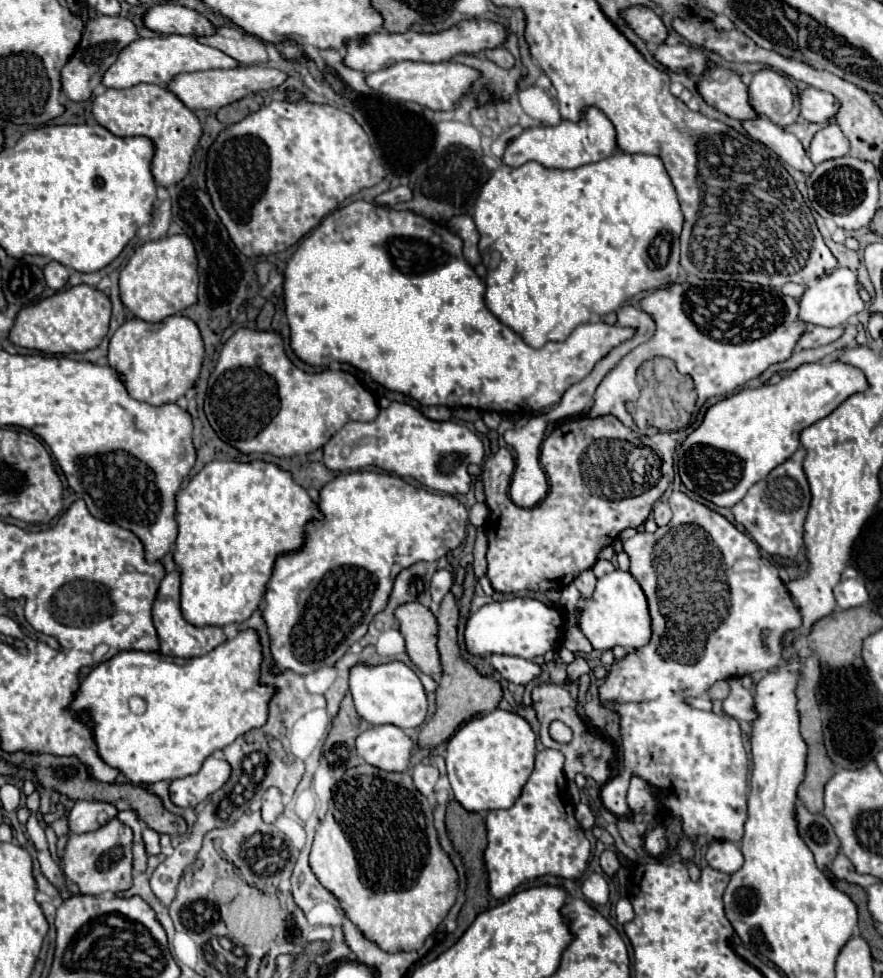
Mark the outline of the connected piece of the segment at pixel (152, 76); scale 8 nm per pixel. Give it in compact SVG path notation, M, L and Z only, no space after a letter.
M155 36L155 38L139 38L119 54L117 62L107 70L103 76L103 84L107 88L131 88L139 82L167 86L171 80L183 72L197 72L197 70L215 70L215 68L237 68L239 62L221 50L205 46L197 42L193 36Z

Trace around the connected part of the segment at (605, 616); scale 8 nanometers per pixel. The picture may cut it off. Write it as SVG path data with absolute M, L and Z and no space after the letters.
M617 568L615 572L605 574L603 578L599 578L591 600L575 598L575 586L569 584L567 588L563 588L561 606L567 614L567 624L577 624L581 628L581 632L589 638L589 642L593 644L595 650L605 652L605 650L613 650L615 646L623 646L627 650L637 650L637 648L645 646L651 640L651 614L647 610L647 596L645 596L645 592L641 590L639 582L635 580L635 576L631 572L623 572L623 570Z

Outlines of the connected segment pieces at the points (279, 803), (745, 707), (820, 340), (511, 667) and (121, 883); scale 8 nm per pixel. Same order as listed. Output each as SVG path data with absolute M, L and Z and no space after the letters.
M277 788L267 790L267 794L263 794L263 820L265 822L275 822L277 816L283 812L283 800L281 800L281 792Z
M729 678L729 696L723 700L723 710L729 716L741 716L741 720L751 722L753 712L753 694L741 686L741 678Z
M811 326L811 330L807 334L801 336L797 348L817 348L817 346L823 346L823 344L831 344L835 342L837 338L841 338L843 334L843 326L837 326L837 328L825 328L825 326Z
M491 654L489 664L509 682L513 684L529 684L533 678L541 674L541 668L531 660L521 660L519 656L503 656Z
M119 818L109 820L105 826L93 832L71 834L63 854L63 872L71 882L77 884L81 894L99 896L103 892L123 892L131 888L131 846L133 832L129 826L119 822Z

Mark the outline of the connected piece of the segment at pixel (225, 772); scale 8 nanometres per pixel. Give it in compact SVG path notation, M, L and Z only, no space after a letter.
M209 756L197 774L171 782L169 788L171 800L181 808L197 806L207 796L217 792L223 784L227 784L229 778L231 778L231 764L227 760L217 760Z

